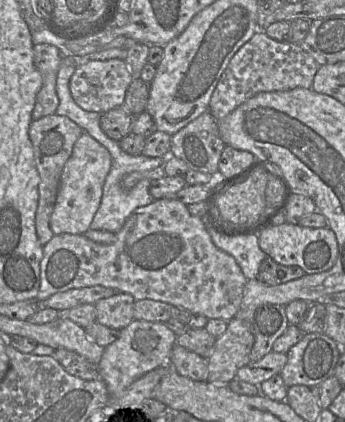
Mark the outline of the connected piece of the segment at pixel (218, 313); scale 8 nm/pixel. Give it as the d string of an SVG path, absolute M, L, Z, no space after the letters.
M176 197L157 199L149 205L135 209L115 235L115 242L112 244L93 242L84 234L54 235L43 246L36 299L43 301L69 289L99 285L115 292L130 294L135 301L161 301L184 308L191 314L202 314L208 319L229 321L240 310L247 278L235 258L213 243L205 218L192 215L188 206Z

